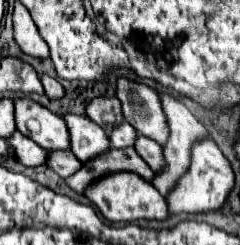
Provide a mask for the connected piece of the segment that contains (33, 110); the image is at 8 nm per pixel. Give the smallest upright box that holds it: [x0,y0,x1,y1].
[16,98,70,150]

